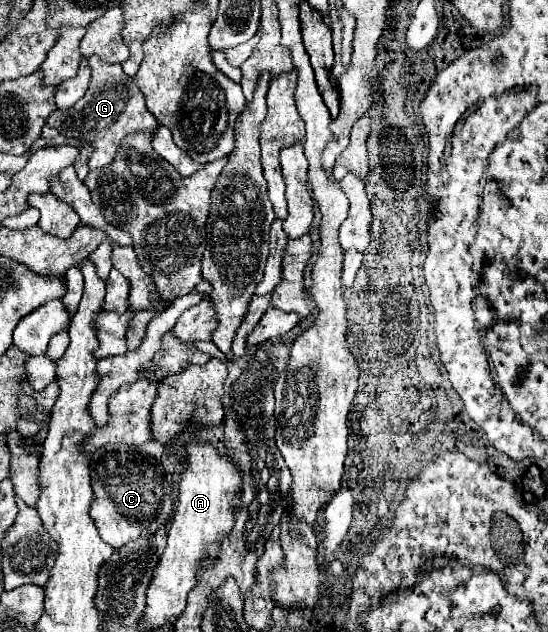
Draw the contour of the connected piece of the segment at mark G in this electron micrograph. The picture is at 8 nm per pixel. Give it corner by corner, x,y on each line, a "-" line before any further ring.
93,55
89,57
89,67
91,67
91,81
85,95
69,109
55,109
49,115
47,125
57,129
65,137
75,137
93,145
93,153
87,165
91,169
97,169
113,161
115,151
125,135
135,133
135,131
149,131
159,125
157,125
157,119
147,111
143,93
133,83
133,79
123,73
121,65
103,63
101,59
95,59

